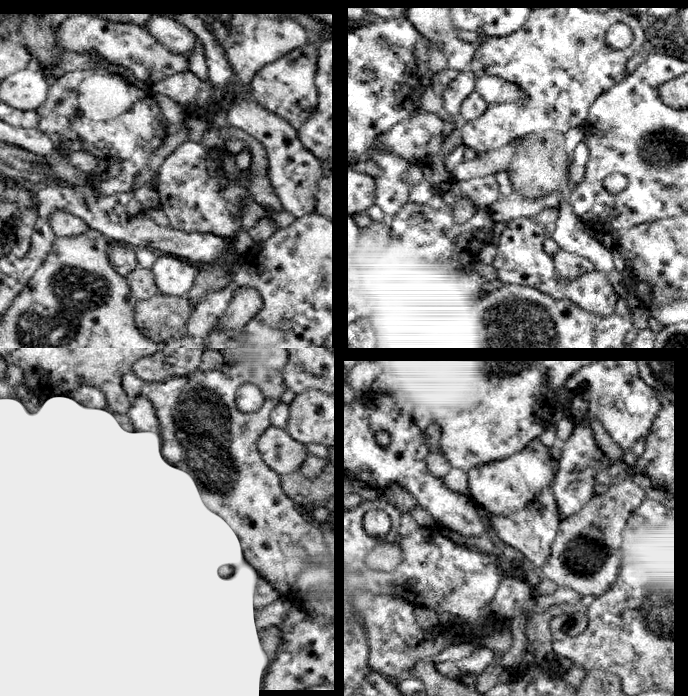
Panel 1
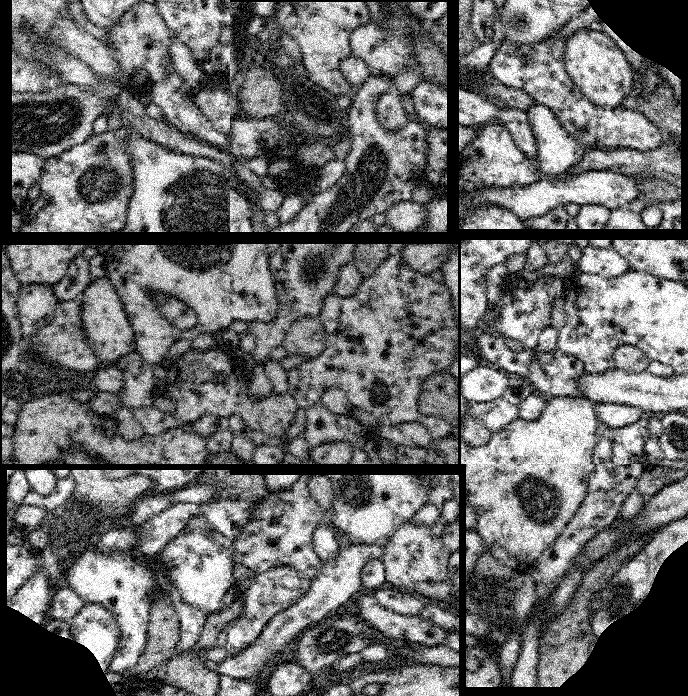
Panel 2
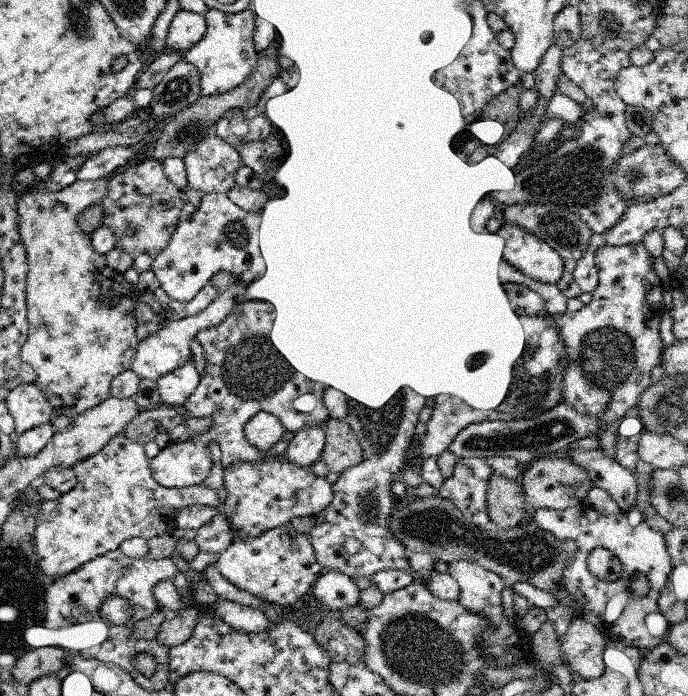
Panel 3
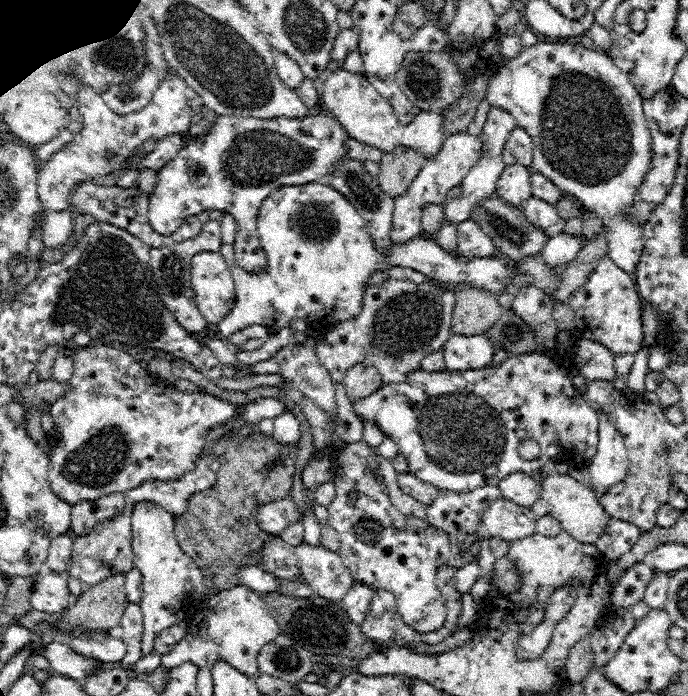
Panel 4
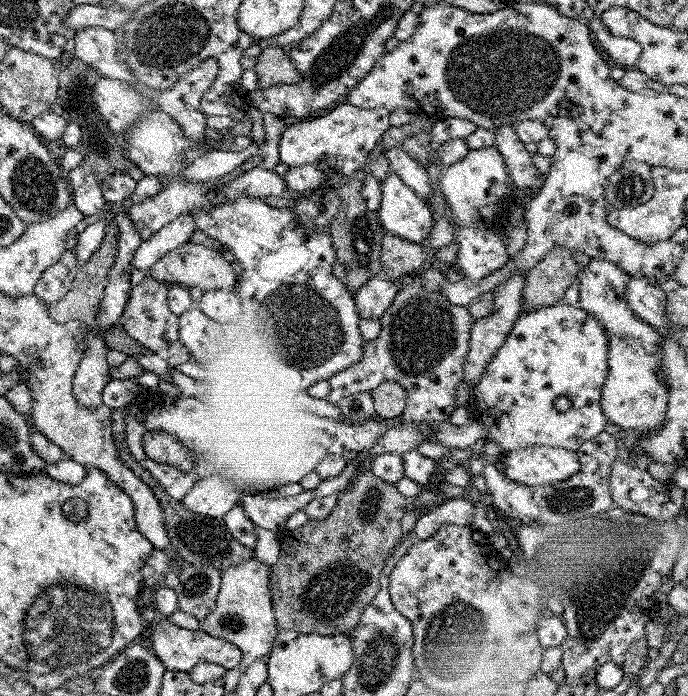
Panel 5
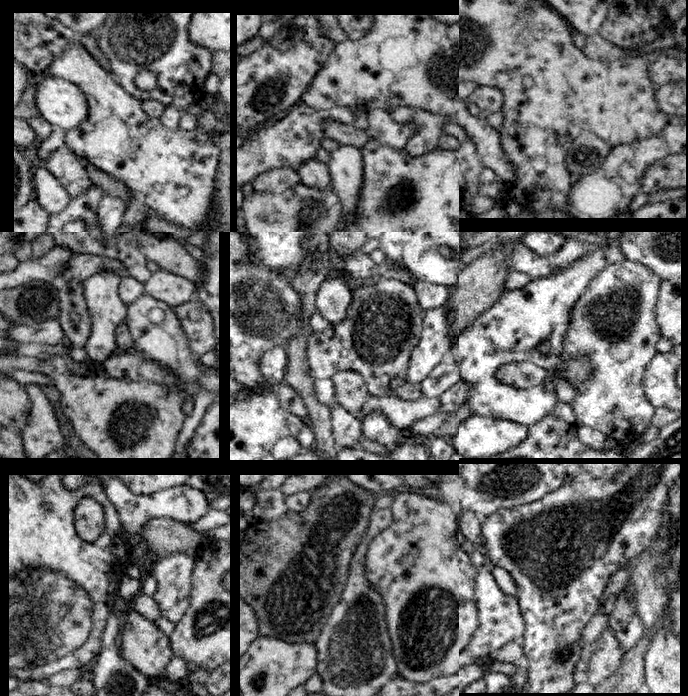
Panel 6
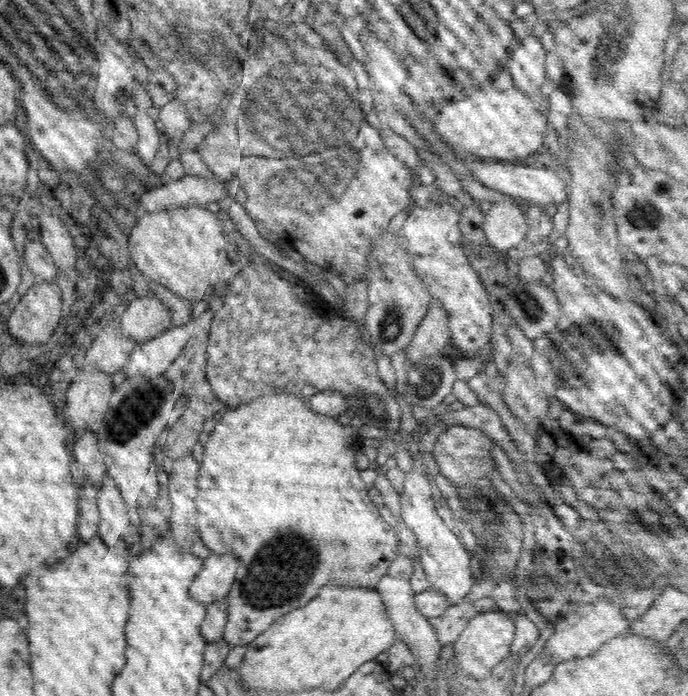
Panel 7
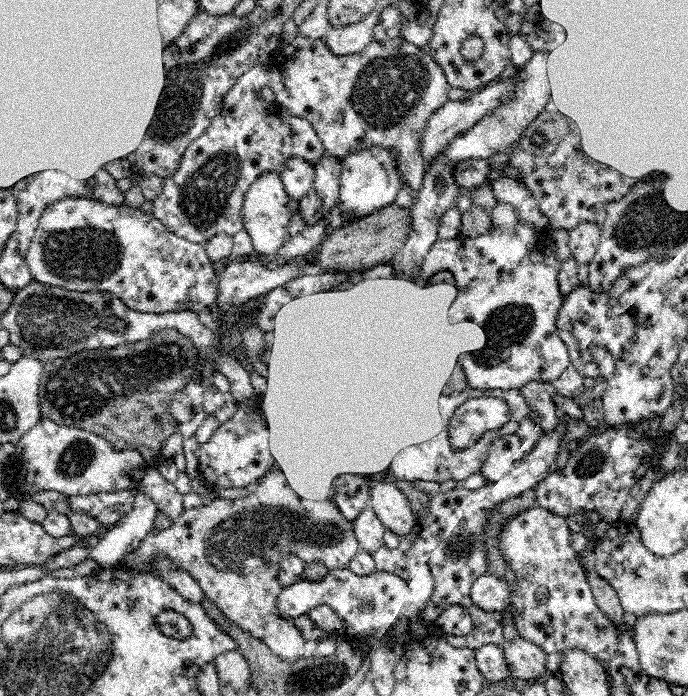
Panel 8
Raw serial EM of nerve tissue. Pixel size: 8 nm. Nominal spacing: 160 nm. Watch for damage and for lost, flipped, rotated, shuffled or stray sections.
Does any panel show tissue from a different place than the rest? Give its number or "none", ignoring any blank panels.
7

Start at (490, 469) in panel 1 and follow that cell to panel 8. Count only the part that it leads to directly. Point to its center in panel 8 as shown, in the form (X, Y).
(265, 218)

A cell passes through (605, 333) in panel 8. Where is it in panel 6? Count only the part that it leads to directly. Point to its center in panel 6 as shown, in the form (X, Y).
(427, 126)

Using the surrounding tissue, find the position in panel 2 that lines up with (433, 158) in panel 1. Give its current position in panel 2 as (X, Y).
(358, 138)

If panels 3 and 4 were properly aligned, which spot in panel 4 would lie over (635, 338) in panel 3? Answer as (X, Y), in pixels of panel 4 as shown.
(207, 150)

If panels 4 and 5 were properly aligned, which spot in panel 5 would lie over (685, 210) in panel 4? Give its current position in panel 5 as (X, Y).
(383, 23)

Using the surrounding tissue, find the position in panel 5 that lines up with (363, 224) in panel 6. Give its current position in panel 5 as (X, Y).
(398, 223)

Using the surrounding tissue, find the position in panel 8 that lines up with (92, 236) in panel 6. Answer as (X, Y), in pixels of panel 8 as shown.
(430, 588)

